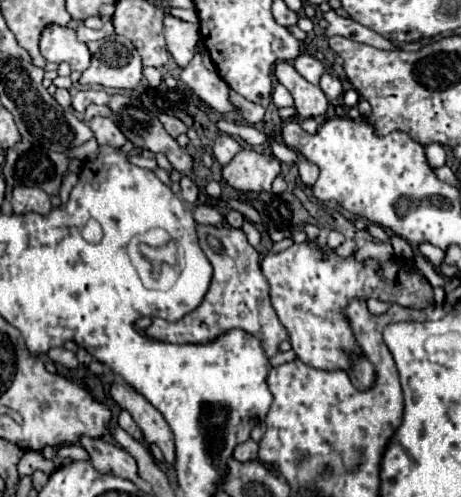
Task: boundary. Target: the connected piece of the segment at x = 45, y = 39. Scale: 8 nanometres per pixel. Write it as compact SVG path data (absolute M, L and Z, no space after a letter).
M47 25L41 33L39 47L41 47L41 55L47 61L55 61L55 63L67 61L71 69L77 71L85 71L89 67L89 59L91 59L89 49L85 43L77 41L75 29L61 25Z

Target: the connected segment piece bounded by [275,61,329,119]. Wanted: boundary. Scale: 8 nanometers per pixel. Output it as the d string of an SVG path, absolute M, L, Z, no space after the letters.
M285 61L277 63L275 77L293 95L295 109L297 109L299 117L303 117L303 119L305 117L319 117L327 111L329 101L327 101L325 93L317 85L311 85L309 81L305 81L291 63L285 63Z

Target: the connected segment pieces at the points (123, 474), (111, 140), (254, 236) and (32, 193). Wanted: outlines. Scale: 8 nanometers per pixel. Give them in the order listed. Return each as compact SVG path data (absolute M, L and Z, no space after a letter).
M81 437L79 443L87 449L91 463L97 471L113 473L115 477L121 479L131 479L131 481L137 479L135 459L129 453L125 453L125 449L121 449L119 445L107 443L103 439L93 439L93 437Z
M93 117L89 123L89 129L95 133L95 139L99 145L113 145L113 147L123 147L123 143L127 141L123 137L123 133L119 131L119 127L107 119L107 117Z
M245 220L242 230L247 235L248 241L253 247L256 247L260 243L261 235L254 224Z
M15 187L11 203L13 203L15 215L25 215L25 213L49 215L51 213L49 195L37 187Z

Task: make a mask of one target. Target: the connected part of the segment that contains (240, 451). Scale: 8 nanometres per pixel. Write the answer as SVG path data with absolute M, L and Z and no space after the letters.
M249 439L241 445L237 445L237 449L233 451L233 457L237 461L253 461L253 459L257 459L257 451L259 451L259 445L253 439Z

